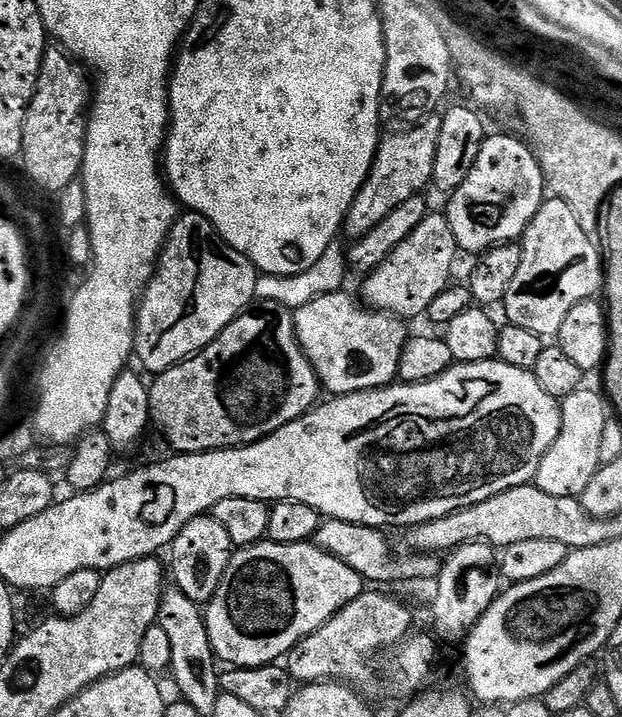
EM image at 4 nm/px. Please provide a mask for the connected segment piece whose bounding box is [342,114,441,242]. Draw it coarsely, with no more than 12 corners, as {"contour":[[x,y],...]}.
{"contour":[[441,117],[385,131],[344,219],[360,240],[432,183]]}

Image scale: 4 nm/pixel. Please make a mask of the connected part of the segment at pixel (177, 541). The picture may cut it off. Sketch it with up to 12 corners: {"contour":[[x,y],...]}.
{"contour":[[211,514],[172,539],[170,576],[207,605],[234,545]]}

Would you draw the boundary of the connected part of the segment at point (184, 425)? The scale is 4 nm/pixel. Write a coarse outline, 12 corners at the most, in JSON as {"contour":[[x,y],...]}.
{"contour":[[241,312],[159,373],[173,453],[253,444],[322,385],[293,313]]}

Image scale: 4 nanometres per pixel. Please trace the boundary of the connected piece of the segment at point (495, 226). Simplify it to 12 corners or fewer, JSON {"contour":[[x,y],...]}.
{"contour":[[485,135],[447,197],[461,253],[519,241],[546,199],[523,139]]}

